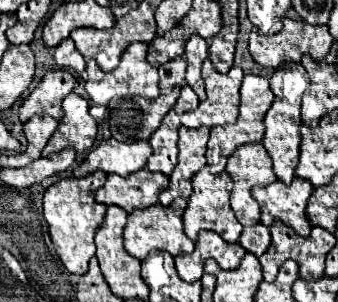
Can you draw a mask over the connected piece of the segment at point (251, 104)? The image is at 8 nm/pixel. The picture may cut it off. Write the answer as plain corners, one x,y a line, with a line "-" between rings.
245,74
243,84
241,84
241,108
239,108
237,122
229,124
229,126
213,126
211,128
211,138
207,144
207,164
213,172
219,174
225,170
227,158
231,156
231,152
235,148
239,148
241,144
247,144
247,142
259,142
263,138
263,132
265,132
263,116
269,110
271,102
273,102
273,92
269,88
269,80
263,76
257,76
257,74

